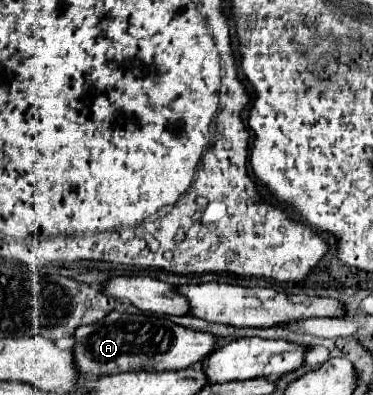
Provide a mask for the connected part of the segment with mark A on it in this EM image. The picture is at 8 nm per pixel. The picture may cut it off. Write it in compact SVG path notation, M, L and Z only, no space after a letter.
M115 310L91 326L79 326L73 338L77 340L75 344L77 368L81 370L81 374L95 374L95 376L111 376L137 370L155 372L155 370L189 368L205 360L205 356L209 356L219 344L219 338L215 338L209 332L177 326L169 318L165 318L163 324L163 316L121 314Z

